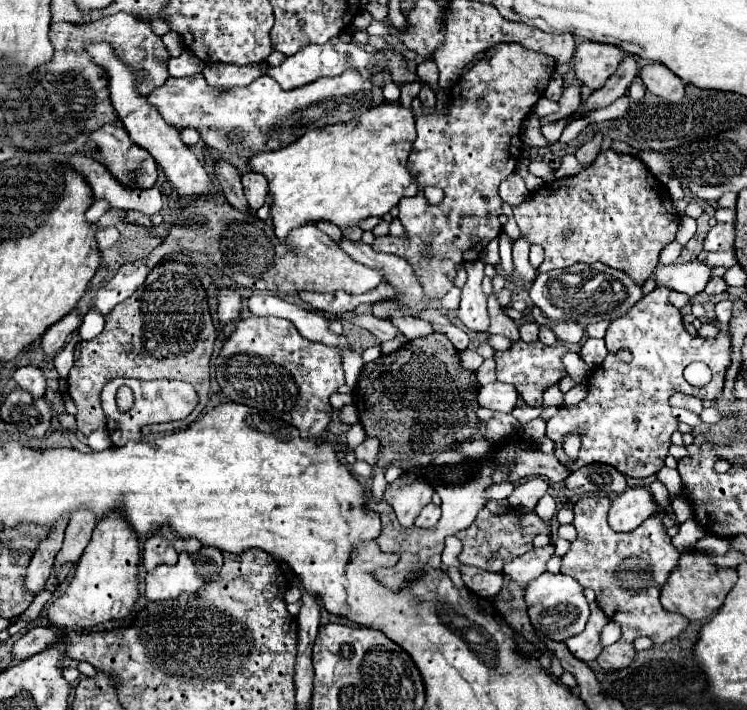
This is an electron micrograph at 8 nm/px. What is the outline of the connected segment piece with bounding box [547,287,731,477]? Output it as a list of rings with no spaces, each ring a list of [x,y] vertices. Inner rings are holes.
[[[657,287],[647,297],[643,297],[637,305],[633,305],[633,309],[629,309],[629,315],[619,317],[617,321],[611,323],[611,327],[607,329],[607,335],[605,335],[609,355],[605,357],[603,365],[599,369],[595,369],[593,375],[589,377],[589,383],[587,383],[589,395],[575,407],[559,407],[557,415],[547,421],[547,437],[555,443],[555,457],[561,463],[565,463],[571,471],[577,471],[579,467],[589,465],[589,463],[605,463],[605,465],[615,467],[625,477],[651,477],[651,475],[655,475],[665,465],[665,457],[667,457],[667,451],[671,445],[671,435],[677,429],[677,419],[671,417],[669,397],[673,393],[687,393],[687,395],[715,400],[717,395],[722,392],[725,373],[731,365],[731,331],[727,331],[727,329],[719,331],[719,335],[715,339],[703,339],[699,335],[687,333],[685,327],[681,325],[679,309],[669,305],[667,297],[669,297],[669,289]],[[619,349],[631,351],[631,355],[633,355],[631,363],[621,363],[617,359],[615,353]],[[691,361],[703,361],[711,367],[713,379],[707,385],[693,387],[683,379],[683,369]],[[581,425],[587,425],[589,429],[583,435],[583,443],[581,443],[581,451],[579,451],[577,459],[569,459],[563,451],[563,437],[571,429],[577,429]]]

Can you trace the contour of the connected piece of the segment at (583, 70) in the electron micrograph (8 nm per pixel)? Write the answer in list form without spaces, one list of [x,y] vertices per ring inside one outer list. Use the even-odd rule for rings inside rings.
[[[583,41],[575,51],[575,73],[589,89],[601,89],[605,81],[617,71],[625,53],[615,45]]]

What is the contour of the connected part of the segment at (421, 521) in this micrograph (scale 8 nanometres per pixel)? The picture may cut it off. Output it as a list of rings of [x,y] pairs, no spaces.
[[[429,503],[429,505],[425,505],[425,507],[421,509],[419,517],[415,519],[415,525],[417,525],[417,527],[433,527],[433,525],[437,525],[439,517],[441,517],[441,509],[439,509],[437,505]]]

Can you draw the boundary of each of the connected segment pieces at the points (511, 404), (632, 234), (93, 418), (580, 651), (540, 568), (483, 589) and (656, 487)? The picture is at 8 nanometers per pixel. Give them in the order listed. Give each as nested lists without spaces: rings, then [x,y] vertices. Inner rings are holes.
[[[501,381],[487,383],[477,393],[477,403],[481,407],[487,407],[491,411],[501,411],[501,413],[511,413],[517,405],[517,399],[519,399],[517,389],[513,389],[513,385],[509,385],[509,383],[501,383]]]
[[[611,149],[599,153],[597,161],[583,169],[581,173],[547,183],[533,195],[529,195],[515,211],[513,217],[521,229],[523,237],[529,237],[531,243],[539,243],[545,249],[545,261],[541,263],[541,273],[569,267],[575,263],[595,263],[601,261],[613,269],[621,269],[643,285],[653,269],[657,267],[659,253],[665,245],[675,241],[675,233],[679,227],[679,215],[673,207],[669,191],[663,183],[659,183],[651,171],[633,155],[621,155]],[[565,229],[571,229],[571,235],[561,237]]]
[[[165,261],[157,265],[145,279],[143,287],[137,289],[129,299],[119,303],[111,313],[105,315],[105,329],[91,341],[81,341],[81,353],[79,359],[75,361],[67,385],[69,385],[69,395],[77,405],[77,429],[83,435],[89,435],[91,431],[105,427],[105,415],[101,409],[99,393],[105,385],[105,381],[113,377],[137,377],[137,379],[181,379],[189,381],[195,385],[195,391],[199,395],[199,405],[197,405],[197,417],[203,413],[207,401],[209,401],[209,359],[213,355],[215,347],[215,337],[217,331],[213,327],[211,315],[209,315],[209,305],[207,305],[207,295],[205,289],[195,275],[195,271],[177,261]]]
[[[593,601],[593,603],[591,603],[591,617],[589,617],[589,621],[587,621],[585,631],[579,633],[579,635],[575,635],[575,637],[571,637],[571,639],[567,639],[565,645],[569,645],[569,651],[571,651],[577,659],[581,659],[581,661],[585,661],[585,663],[597,659],[599,653],[603,651],[603,645],[601,645],[599,635],[601,635],[601,629],[603,629],[607,623],[609,623],[609,619],[605,617],[603,609]]]
[[[549,543],[545,547],[539,549],[531,549],[525,555],[509,561],[503,569],[505,575],[511,577],[511,581],[527,587],[535,577],[539,577],[541,573],[547,571],[547,561],[551,559],[551,555],[555,553],[555,545]]]
[[[461,565],[459,571],[461,571],[461,577],[463,577],[463,583],[473,593],[477,593],[485,599],[493,599],[503,585],[501,573],[491,573],[491,571],[483,571],[479,567],[467,567],[467,565]]]
[[[653,481],[653,483],[651,483],[651,493],[653,493],[657,505],[659,505],[661,509],[667,509],[665,513],[667,513],[669,517],[675,517],[673,513],[669,513],[669,511],[671,511],[671,509],[669,509],[669,493],[667,493],[667,489],[665,489],[665,485],[663,485],[661,481]]]

